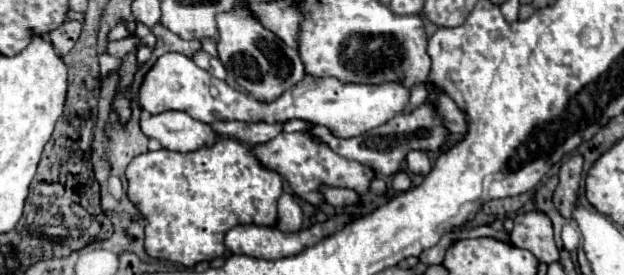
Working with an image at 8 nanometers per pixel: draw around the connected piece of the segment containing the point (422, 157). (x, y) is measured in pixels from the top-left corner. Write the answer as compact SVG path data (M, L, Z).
M410 150L406 156L406 162L408 162L408 170L412 174L428 174L432 168L426 152L422 152L422 150Z

